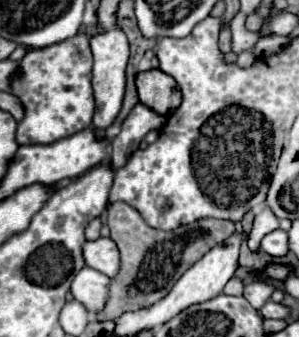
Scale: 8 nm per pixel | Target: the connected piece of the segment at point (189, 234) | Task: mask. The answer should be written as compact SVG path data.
M122 201L108 205L108 227L112 241L120 249L122 265L120 265L120 273L110 281L108 305L96 317L100 321L104 319L114 321L124 311L154 305L204 253L208 253L214 245L222 243L234 233L234 223L222 219L202 219L190 225L182 225L174 231L160 231L150 227L142 219L142 215L134 211L134 207Z

